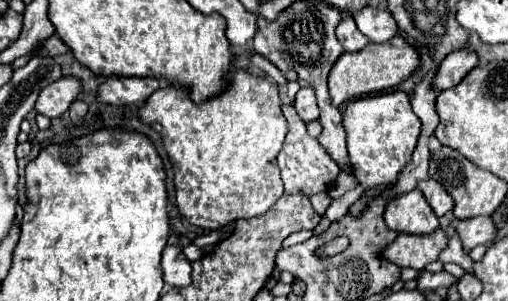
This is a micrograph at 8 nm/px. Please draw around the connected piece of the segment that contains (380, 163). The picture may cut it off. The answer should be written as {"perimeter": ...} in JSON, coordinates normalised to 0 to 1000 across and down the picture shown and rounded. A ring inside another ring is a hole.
{"perimeter":[[[770,302],[754,316],[687,336],[675,375],[675,422],[683,435],[683,502],[699,555],[699,588],[707,615],[703,628],[679,641],[675,654],[654,664],[640,704],[640,721],[648,734],[671,728],[687,688],[715,648],[719,628],[781,601],[785,568],[805,542],[809,508],[817,502],[829,435],[829,402],[809,362],[805,316],[793,302]]]}

